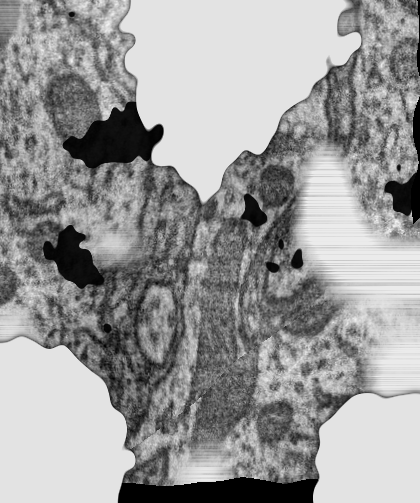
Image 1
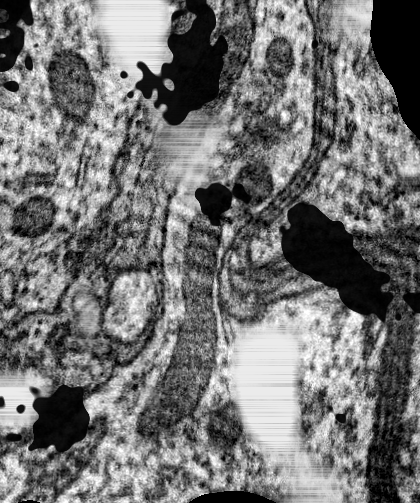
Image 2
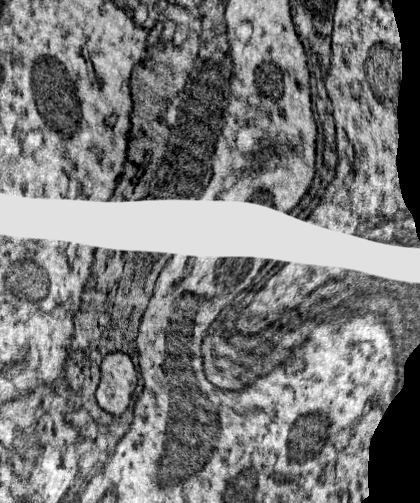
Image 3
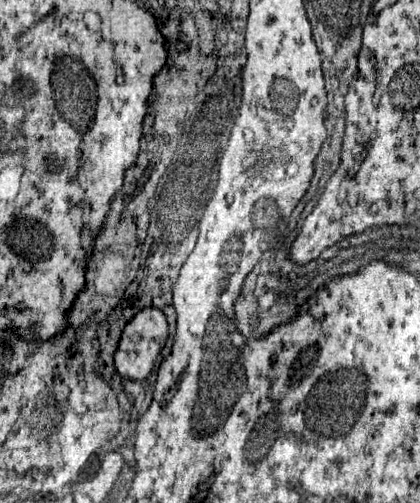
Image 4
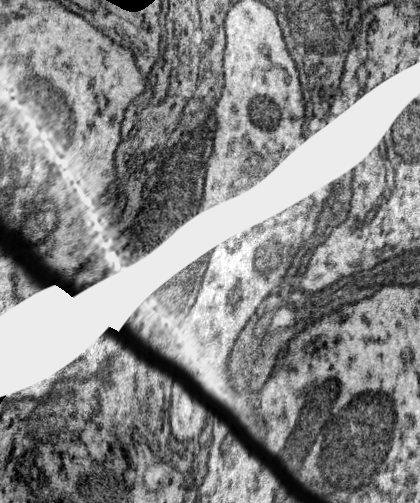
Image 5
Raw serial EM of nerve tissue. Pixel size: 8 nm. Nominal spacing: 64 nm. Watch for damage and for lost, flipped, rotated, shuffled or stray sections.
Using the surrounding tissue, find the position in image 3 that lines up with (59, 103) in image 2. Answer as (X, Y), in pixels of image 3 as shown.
(50, 127)

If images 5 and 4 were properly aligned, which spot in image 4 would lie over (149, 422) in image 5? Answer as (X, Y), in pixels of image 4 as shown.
(88, 357)

